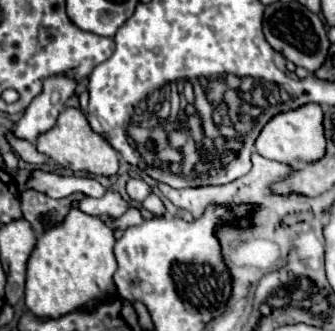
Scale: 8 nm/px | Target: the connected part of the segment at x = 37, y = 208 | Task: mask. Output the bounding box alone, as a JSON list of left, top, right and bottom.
[21,190,71,236]

